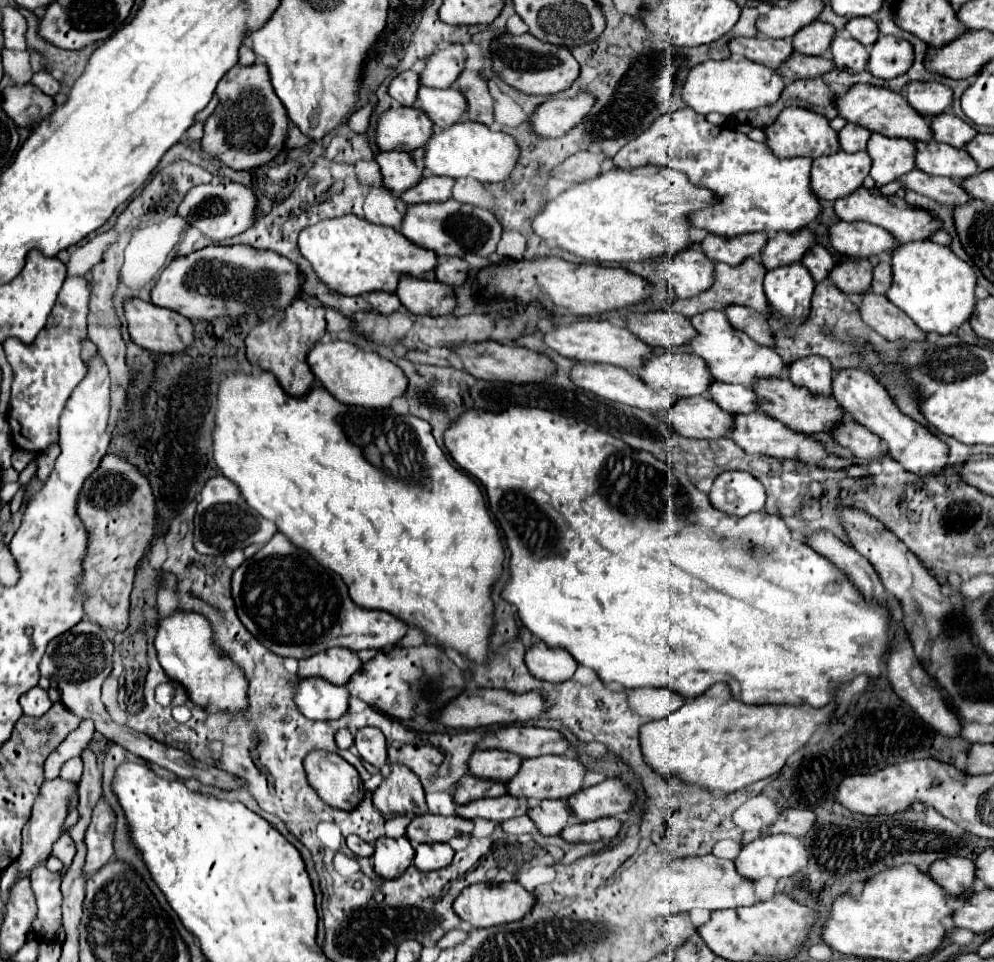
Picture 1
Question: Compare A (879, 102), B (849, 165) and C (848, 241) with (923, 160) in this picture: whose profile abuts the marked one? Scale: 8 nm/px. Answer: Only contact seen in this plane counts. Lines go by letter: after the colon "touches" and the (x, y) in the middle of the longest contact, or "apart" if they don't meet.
A: touches (923, 141)
B: apart
C: apart

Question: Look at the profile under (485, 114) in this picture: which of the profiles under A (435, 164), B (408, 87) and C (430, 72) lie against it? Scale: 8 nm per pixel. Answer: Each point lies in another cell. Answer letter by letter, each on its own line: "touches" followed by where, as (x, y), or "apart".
A: touches (479, 122)
B: apart
C: touches (458, 76)

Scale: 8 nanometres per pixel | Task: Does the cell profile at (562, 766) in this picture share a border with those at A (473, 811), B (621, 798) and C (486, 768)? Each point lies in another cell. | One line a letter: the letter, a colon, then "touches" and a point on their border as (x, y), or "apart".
A: touches (518, 797)
B: touches (573, 793)
C: touches (516, 772)

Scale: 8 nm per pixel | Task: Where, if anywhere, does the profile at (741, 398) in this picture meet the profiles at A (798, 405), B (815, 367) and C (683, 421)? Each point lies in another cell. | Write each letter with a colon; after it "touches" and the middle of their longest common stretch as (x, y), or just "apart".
A: touches (757, 396)
B: apart
C: touches (719, 405)

